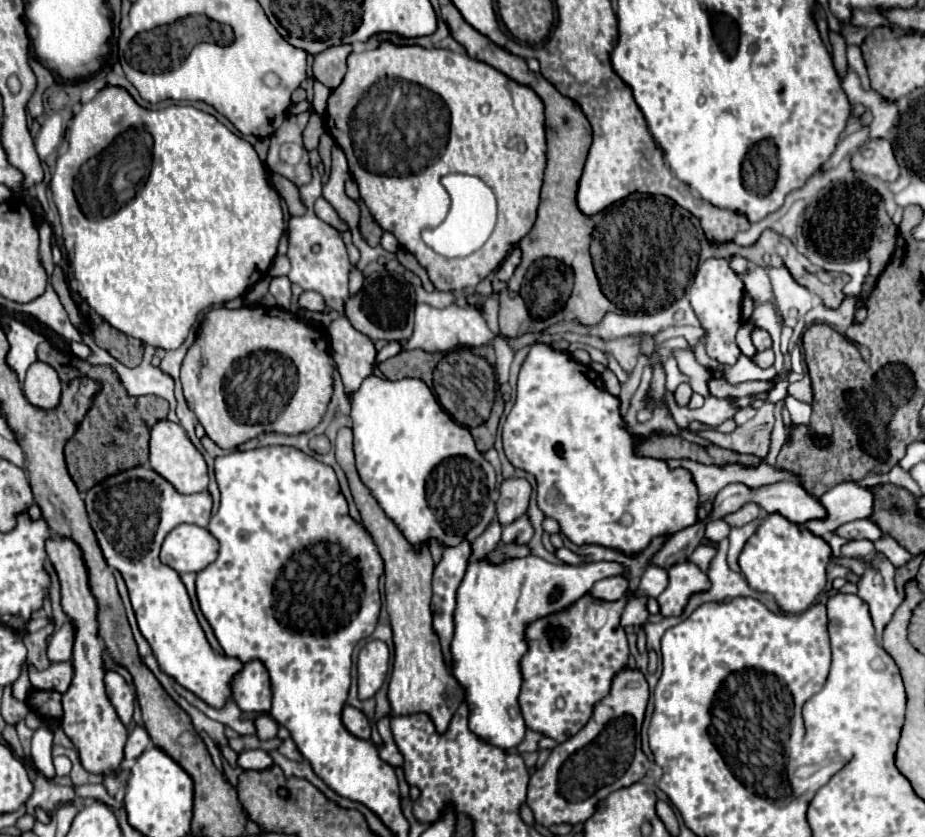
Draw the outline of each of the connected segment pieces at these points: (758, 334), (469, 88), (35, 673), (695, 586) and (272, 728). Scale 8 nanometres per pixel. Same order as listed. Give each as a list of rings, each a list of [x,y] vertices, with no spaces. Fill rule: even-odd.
[[[755,329],[753,331],[753,345],[757,351],[765,351],[765,349],[771,349],[773,341],[765,329]]]
[[[381,41],[377,49],[351,53],[347,57],[347,73],[341,85],[333,89],[327,99],[325,129],[343,149],[351,167],[351,175],[359,185],[361,199],[365,201],[373,219],[381,225],[383,231],[393,233],[403,249],[407,249],[417,257],[417,261],[425,267],[431,283],[439,291],[457,291],[463,287],[475,287],[481,279],[485,279],[491,271],[495,271],[501,265],[501,261],[531,231],[535,223],[547,151],[543,103],[537,97],[537,93],[533,93],[533,89],[509,79],[505,73],[497,71],[495,67],[483,61],[471,59],[461,53],[453,53],[449,49],[423,49],[419,45],[399,47],[389,41]],[[483,103],[491,105],[491,111],[487,115],[479,111]],[[385,121],[389,121],[389,133],[397,137],[395,155],[391,149],[391,159],[387,167],[385,167]],[[513,137],[521,137],[525,141],[525,151],[517,153],[509,147],[509,141]],[[449,173],[467,173],[483,179],[493,189],[499,207],[493,237],[489,237],[489,241],[481,249],[477,249],[477,253],[471,253],[469,257],[463,259],[447,259],[429,249],[421,239],[423,229],[429,229],[429,225],[435,227],[433,225],[435,221],[431,217],[433,213],[437,215],[439,207],[437,205],[439,181]]]
[[[51,663],[45,671],[39,671],[29,665],[29,679],[35,689],[57,689],[59,693],[65,693],[73,679],[73,663]]]
[[[689,561],[673,565],[667,571],[667,575],[669,575],[669,585],[657,597],[659,613],[665,615],[665,617],[681,615],[691,593],[699,593],[699,591],[709,589],[707,575],[697,565],[693,565]]]
[[[259,717],[255,721],[255,727],[257,727],[257,737],[259,741],[267,741],[267,739],[273,739],[277,735],[277,723],[271,719],[271,717]]]

